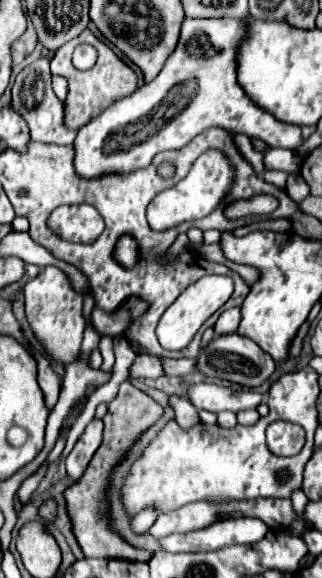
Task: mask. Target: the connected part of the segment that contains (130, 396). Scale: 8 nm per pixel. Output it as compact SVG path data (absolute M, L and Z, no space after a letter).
M120 390L118 396L108 404L108 414L104 416L104 438L100 448L96 450L90 466L86 468L82 480L78 480L74 486L70 486L64 492L68 514L74 522L74 534L78 538L78 544L82 546L84 554L88 558L122 558L122 560L134 560L134 562L148 562L152 558L152 552L138 550L130 546L114 528L110 520L110 500L106 500L106 488L110 486L110 478L114 468L124 460L126 452L132 448L132 444L152 426L156 424L164 414L164 408L152 400L142 390Z

